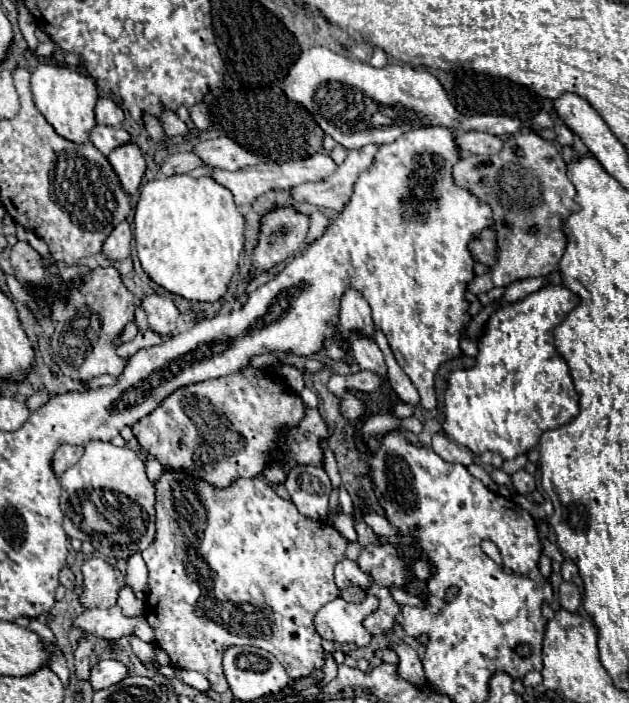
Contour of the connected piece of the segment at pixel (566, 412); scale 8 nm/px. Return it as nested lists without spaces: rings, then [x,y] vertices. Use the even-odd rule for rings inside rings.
[[[546,285],[542,287],[540,291],[516,301],[516,303],[506,303],[502,305],[496,313],[492,313],[492,317],[488,319],[486,323],[486,329],[484,329],[484,335],[478,337],[478,357],[476,357],[476,365],[472,369],[464,369],[464,371],[454,371],[448,379],[450,387],[446,389],[446,421],[444,421],[444,431],[460,445],[468,447],[474,455],[482,455],[486,449],[488,451],[496,451],[500,453],[504,459],[514,459],[516,455],[522,455],[522,453],[528,453],[530,449],[534,449],[540,441],[540,435],[548,429],[556,429],[556,427],[562,427],[566,423],[570,423],[576,415],[578,415],[578,393],[574,389],[574,383],[572,383],[572,377],[570,377],[570,371],[568,371],[568,365],[566,361],[560,357],[560,353],[556,351],[554,347],[554,329],[568,317],[568,313],[580,303],[580,299],[570,291],[566,289],[564,285]]]

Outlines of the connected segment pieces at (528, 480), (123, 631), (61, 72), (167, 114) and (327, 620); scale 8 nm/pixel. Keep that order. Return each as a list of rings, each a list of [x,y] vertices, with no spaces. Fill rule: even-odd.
[[[520,469],[512,475],[512,483],[514,483],[514,487],[520,495],[526,495],[526,493],[534,491],[534,477],[524,469]]]
[[[112,605],[108,609],[90,609],[76,617],[76,627],[84,629],[86,633],[92,633],[96,637],[104,639],[118,639],[128,637],[130,633],[136,633],[142,641],[152,641],[152,629],[148,627],[148,621],[144,617],[126,617],[122,615],[122,609],[118,605]]]
[[[42,63],[32,73],[32,93],[38,111],[46,117],[46,121],[60,137],[72,143],[86,143],[90,139],[90,131],[96,125],[94,105],[98,101],[98,89],[92,77],[86,77],[66,65]]]
[[[164,111],[162,113],[162,127],[164,127],[166,135],[186,135],[188,133],[186,123],[180,121],[174,111]]]
[[[368,595],[362,603],[348,603],[342,597],[336,597],[316,613],[316,629],[322,639],[336,643],[352,643],[364,647],[370,643],[372,635],[364,629],[362,621],[366,615],[376,611],[376,597]]]

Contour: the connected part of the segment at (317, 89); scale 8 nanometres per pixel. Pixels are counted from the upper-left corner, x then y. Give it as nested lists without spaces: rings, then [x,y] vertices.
[[[300,47],[300,56],[284,81],[284,93],[288,99],[302,103],[314,115],[314,119],[324,129],[324,133],[332,135],[346,149],[360,149],[368,143],[376,143],[376,145],[392,143],[402,133],[412,131],[416,127],[438,125],[456,131],[460,125],[460,113],[450,101],[446,89],[428,71],[416,71],[410,65],[406,67],[386,65],[382,69],[376,69],[368,63],[352,61],[348,57],[332,53],[326,47],[312,47],[312,49]]]

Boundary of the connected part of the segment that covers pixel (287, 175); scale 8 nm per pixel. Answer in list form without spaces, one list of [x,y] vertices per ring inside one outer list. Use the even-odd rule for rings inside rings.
[[[318,153],[314,157],[308,157],[302,161],[290,161],[290,163],[282,163],[282,165],[254,165],[254,167],[244,167],[238,171],[212,169],[210,177],[234,195],[236,205],[250,205],[258,195],[262,195],[270,189],[286,189],[286,187],[294,187],[300,183],[308,183],[308,181],[322,181],[328,175],[332,175],[334,171],[336,171],[336,163],[330,159],[330,155]]]

